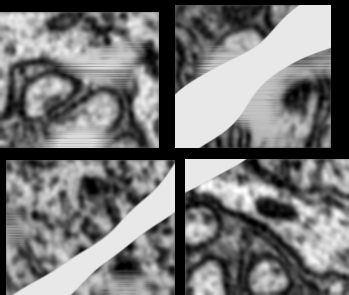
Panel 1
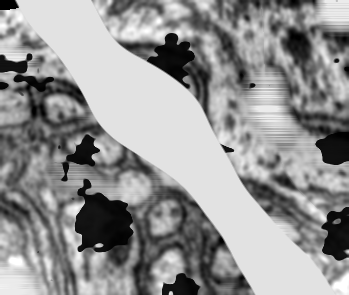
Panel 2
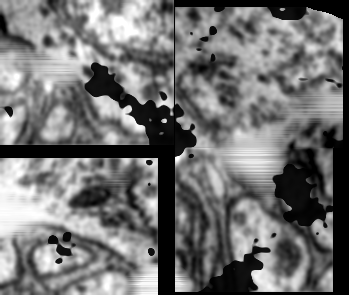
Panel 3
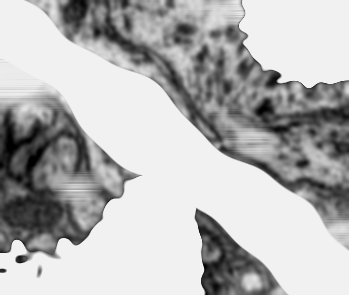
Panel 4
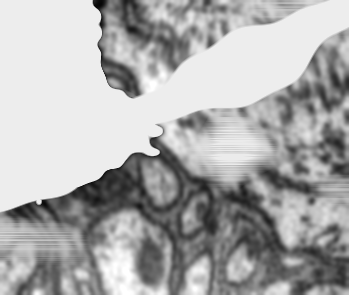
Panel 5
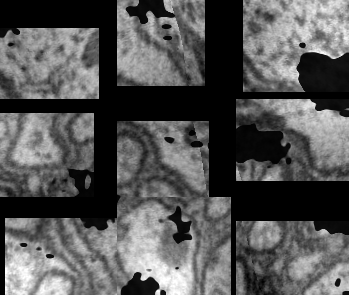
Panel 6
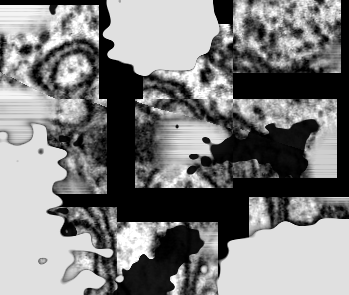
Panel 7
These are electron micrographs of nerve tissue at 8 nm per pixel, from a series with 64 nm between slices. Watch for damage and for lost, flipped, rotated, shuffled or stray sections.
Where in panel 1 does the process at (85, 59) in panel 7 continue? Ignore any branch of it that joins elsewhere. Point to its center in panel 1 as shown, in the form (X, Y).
(48, 91)

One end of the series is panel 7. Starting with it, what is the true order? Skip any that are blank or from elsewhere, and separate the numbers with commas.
7, 6, 5, 4, 3, 2, 1

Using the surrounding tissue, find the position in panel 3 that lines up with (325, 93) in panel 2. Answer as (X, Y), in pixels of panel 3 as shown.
(130, 38)

